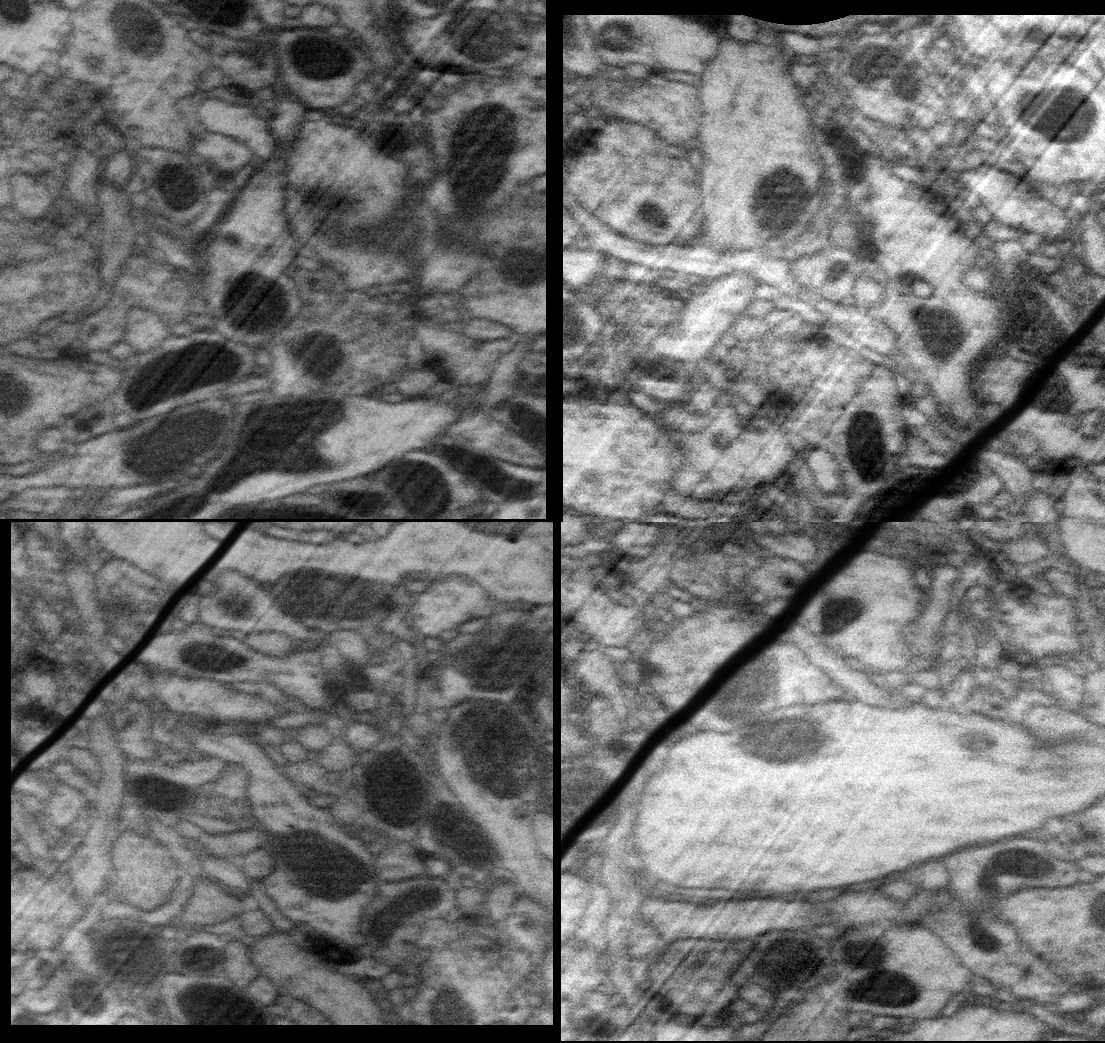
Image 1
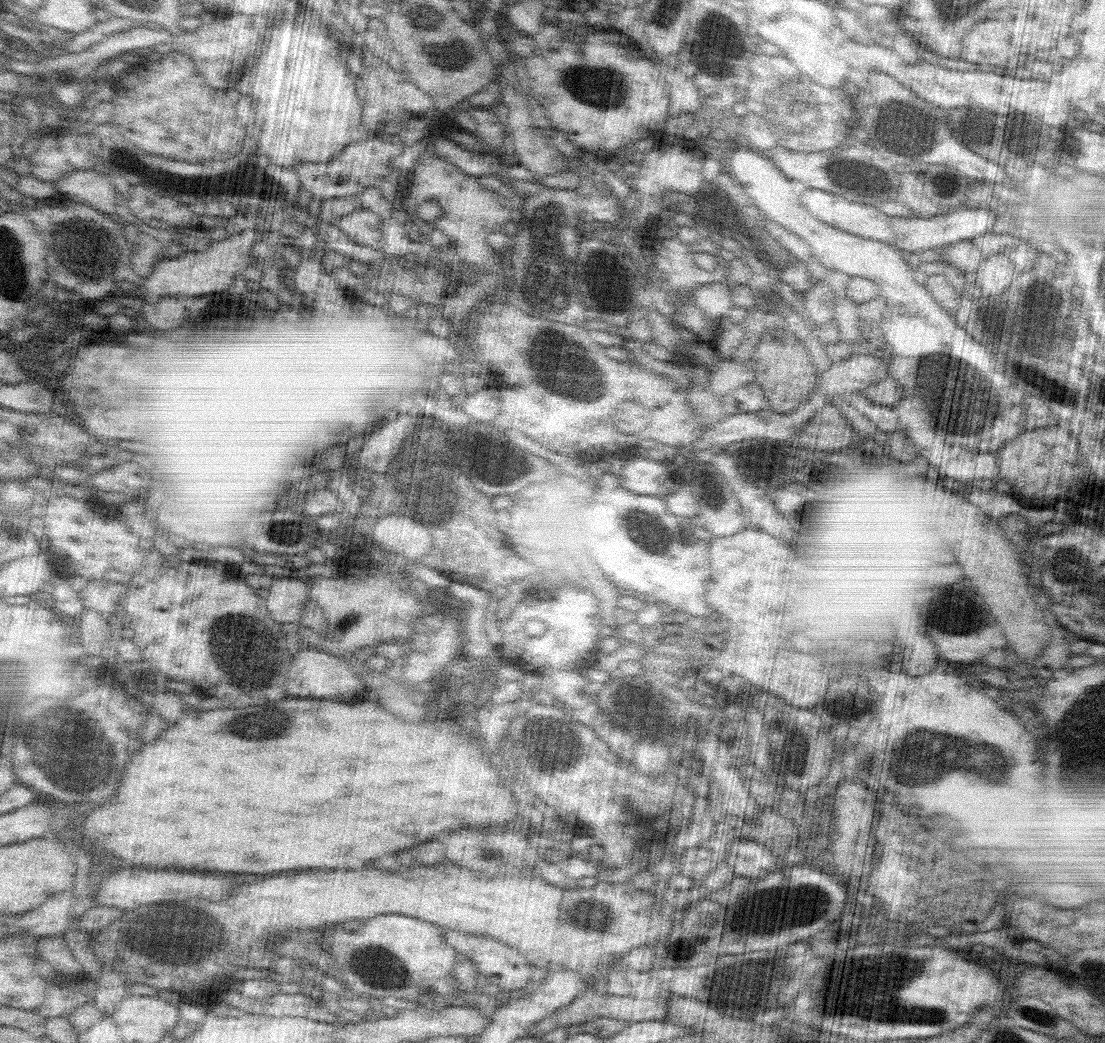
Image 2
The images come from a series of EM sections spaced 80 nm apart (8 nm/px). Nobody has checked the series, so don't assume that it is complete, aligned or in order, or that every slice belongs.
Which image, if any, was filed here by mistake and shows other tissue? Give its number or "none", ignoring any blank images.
none

